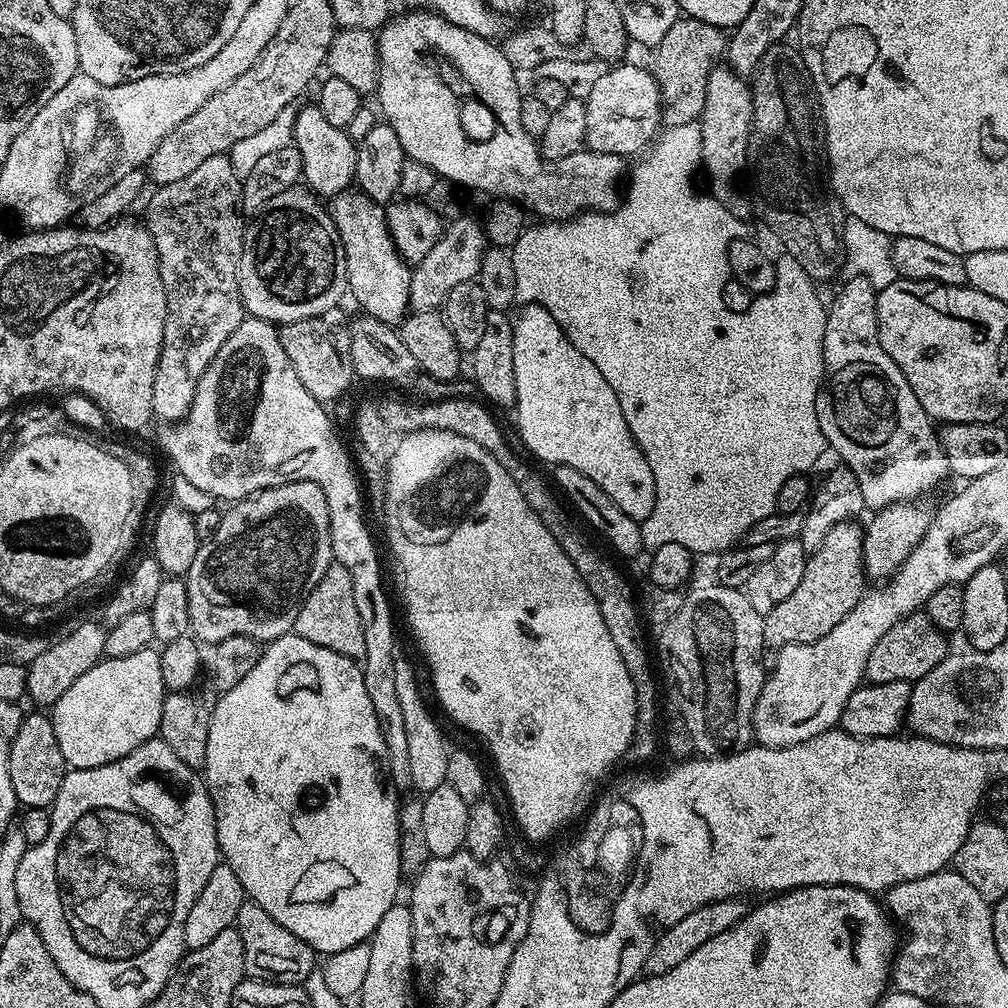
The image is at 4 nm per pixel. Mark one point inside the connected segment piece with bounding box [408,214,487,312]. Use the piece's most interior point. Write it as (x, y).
(456, 258)

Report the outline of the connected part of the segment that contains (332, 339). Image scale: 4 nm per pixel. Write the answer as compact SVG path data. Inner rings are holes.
M324 318L299 320L281 324L278 328L282 350L286 350L286 358L290 358L294 374L298 374L298 382L302 382L302 386L306 386L306 390L321 402L338 399L354 381L349 337L339 336L326 321Z

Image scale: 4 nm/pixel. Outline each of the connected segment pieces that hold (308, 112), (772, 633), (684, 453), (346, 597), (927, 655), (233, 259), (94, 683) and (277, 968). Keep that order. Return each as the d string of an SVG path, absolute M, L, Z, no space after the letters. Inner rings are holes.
M312 102L297 111L292 144L302 158L303 183L315 192L317 197L331 198L353 187L356 178L356 144L345 129L333 126L326 119L319 103Z
M847 520L834 526L834 530L822 538L822 546L810 553L806 570L802 570L802 582L798 582L798 590L764 615L764 643L769 649L818 642L822 634L830 634L830 630L834 630L834 626L838 626L838 622L842 622L842 618L858 606L866 591L864 528L858 525Z
M699 123L665 127L659 133L658 142L653 143L643 153L640 159L644 160L635 161L637 164L632 172L632 185L628 188L628 197L625 200L623 197L615 212L584 210L576 214L580 216L574 217L573 220L552 218L547 222L540 222L544 224L534 225L533 228L532 225L525 227L510 251L514 262L517 301L521 305L541 304L543 308L550 310L558 326L562 326L568 341L578 350L582 350L582 354L586 354L586 358L590 358L594 366L598 366L602 378L610 382L610 390L618 394L622 414L626 414L626 426L630 426L630 434L634 434L646 462L650 462L650 470L654 474L656 501L654 510L650 510L650 518L643 520L640 526L645 549L666 546L666 542L678 542L678 546L688 549L693 554L708 551L719 554L724 549L733 547L739 541L736 540L739 536L740 539L747 537L749 530L758 522L762 522L762 518L773 515L776 512L778 490L782 490L786 478L811 473L810 470L819 462L820 455L826 452L826 441L818 426L816 402L820 382L824 379L824 335L828 310L825 301L820 301L820 296L816 293L817 285L808 277L806 270L802 270L799 262L787 254L776 260L776 285L765 296L755 297L746 314L726 310L722 302L722 290L730 278L728 248L736 236L734 226L724 226L726 210L722 210L722 205L714 201L714 228L672 228L672 222L676 226L692 224L690 220L694 214L692 210L688 210L688 206L680 206L688 202L682 202L680 192L672 192L672 180L666 172L672 172L674 168L668 168L670 164L664 162L694 162L699 165L701 150L702 134Z
M333 562L326 574L310 590L298 610L294 629L295 635L314 642L314 646L326 646L346 658L360 662L366 654L366 642L362 639L362 622L358 618L358 606L354 606L354 586L346 566Z
M923 611L913 612L911 616L902 618L882 638L878 638L878 646L870 650L870 658L866 662L864 675L867 683L881 684L882 682L898 682L906 680L915 682L922 679L938 662L945 660L950 654L948 648L949 637L930 618L925 616Z
M227 155L206 158L206 162L186 174L186 178L159 185L155 191L148 200L146 227L158 250L158 266L166 290L166 326L158 370L154 374L152 415L159 419L161 416L164 422L175 422L183 420L190 410L198 382L206 366L214 362L214 354L222 350L222 342L226 342L246 318L240 297L240 263L246 220L242 215L242 177L234 170Z
M155 647L126 658L105 658L86 670L50 712L65 765L72 770L106 766L153 739L160 731L165 695L162 662Z
M245 899L242 910L238 910L235 925L242 938L244 971L251 979L265 980L271 984L303 985L307 977L318 968L318 954L298 934L290 934L286 926L274 922L258 902Z

